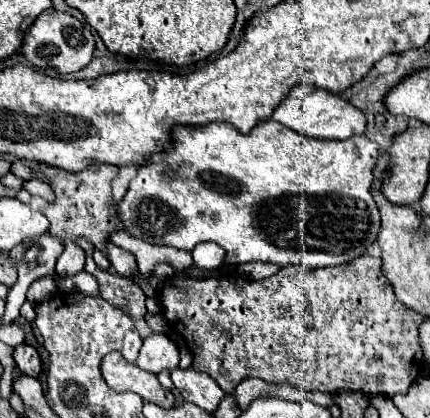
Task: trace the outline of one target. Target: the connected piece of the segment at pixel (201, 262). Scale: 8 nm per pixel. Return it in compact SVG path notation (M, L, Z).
M213 242L197 244L191 254L193 254L195 266L205 268L205 270L217 270L217 268L225 266L225 258L227 258L225 248L221 248L219 244L213 244Z

